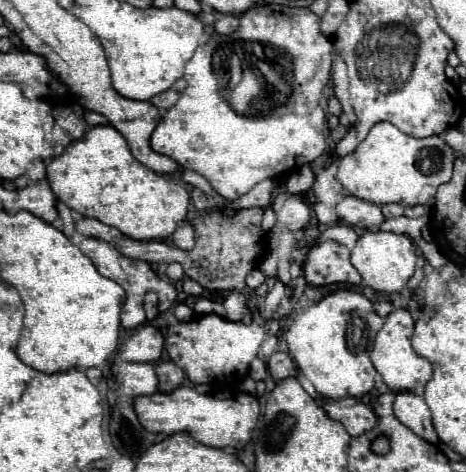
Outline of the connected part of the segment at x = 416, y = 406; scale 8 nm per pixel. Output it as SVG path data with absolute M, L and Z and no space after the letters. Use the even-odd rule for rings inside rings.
M399 391L395 395L395 403L393 403L393 415L405 423L407 427L411 427L417 435L421 435L423 439L427 439L429 443L437 445L439 437L431 425L431 411L427 407L427 403L411 393L411 391Z

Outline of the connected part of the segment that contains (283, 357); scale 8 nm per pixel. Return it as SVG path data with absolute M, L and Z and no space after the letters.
M275 351L269 357L269 373L275 381L281 381L281 379L287 379L287 377L295 375L295 365L293 365L293 361L287 353Z

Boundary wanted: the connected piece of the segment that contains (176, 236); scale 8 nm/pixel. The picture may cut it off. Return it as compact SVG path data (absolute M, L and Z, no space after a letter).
M183 221L183 223L175 229L175 233L173 233L173 243L175 243L175 247L179 247L179 249L191 249L191 247L195 245L195 235L193 235L193 229L191 229L191 225L189 225L187 221Z

